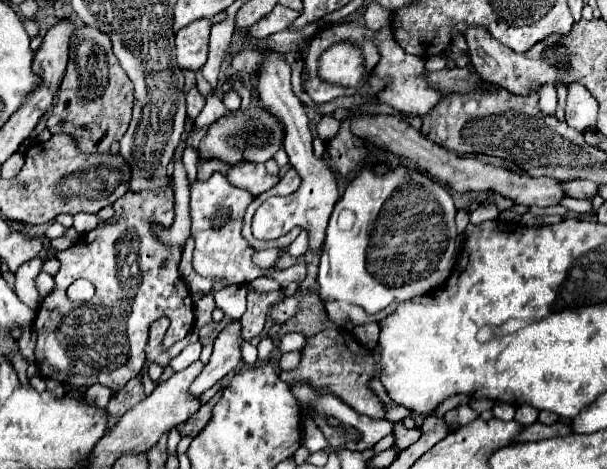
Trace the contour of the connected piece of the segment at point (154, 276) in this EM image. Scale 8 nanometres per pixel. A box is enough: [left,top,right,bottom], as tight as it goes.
[33,188,193,394]

